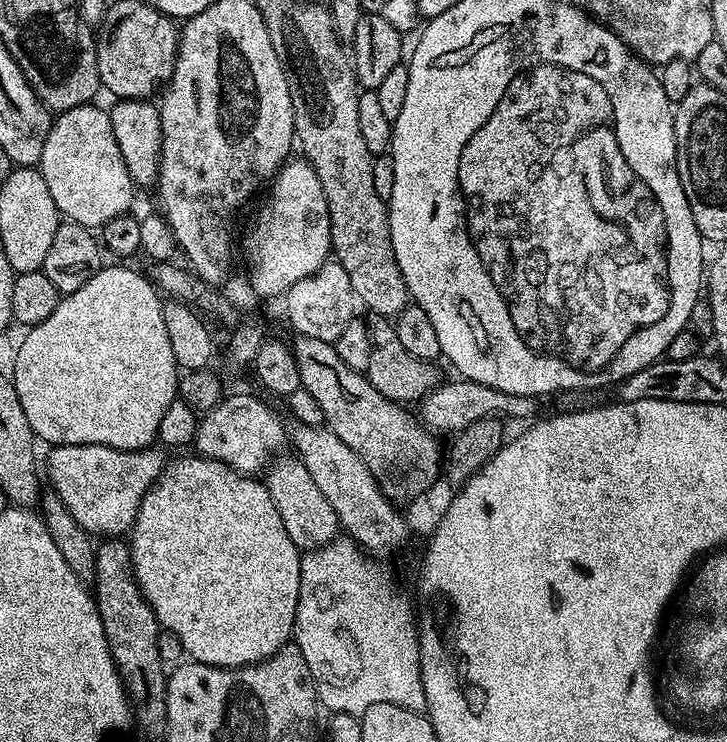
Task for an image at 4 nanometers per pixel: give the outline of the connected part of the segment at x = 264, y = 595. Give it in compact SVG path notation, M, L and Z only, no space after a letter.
M199 454L192 458L176 460L167 465L160 473L160 479L152 485L144 495L136 521L130 529L130 547L132 550L132 572L140 583L146 602L154 610L161 629L165 633L173 632L176 640L189 652L191 659L197 664L209 664L215 668L244 668L248 664L260 664L269 660L283 644L293 639L294 618L298 610L298 590L300 589L300 557L301 549L286 534L286 526L282 526L282 514L278 514L278 506L274 506L274 498L270 498L267 483L256 481L252 474L235 472L217 460L206 460Z

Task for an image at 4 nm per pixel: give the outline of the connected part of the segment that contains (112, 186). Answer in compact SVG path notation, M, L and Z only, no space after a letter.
M95 103L74 106L74 110L61 112L53 119L52 128L49 130L46 142L42 146L42 158L40 159L38 167L42 178L46 178L46 187L50 189L50 194L54 197L54 206L58 206L61 217L64 220L72 220L75 224L81 224L93 230L100 230L103 229L106 222L110 222L110 218L125 215L131 209L128 207L132 204L134 185L130 174L126 170L126 162L122 162L122 150L118 150L118 142L114 142L114 130L110 126L110 118L108 117L107 111L103 107L101 109L96 107L97 105Z

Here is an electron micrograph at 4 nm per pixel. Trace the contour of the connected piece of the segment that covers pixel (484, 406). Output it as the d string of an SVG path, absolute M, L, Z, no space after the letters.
M463 378L455 379L449 384L447 382L437 384L418 402L418 408L420 408L418 419L433 434L441 434L440 432L455 434L466 430L470 422L478 422L482 418L494 418L501 422L528 419L531 421L537 415L535 412L538 400L535 396L506 394L506 390L494 390L494 386L482 386L478 382Z

